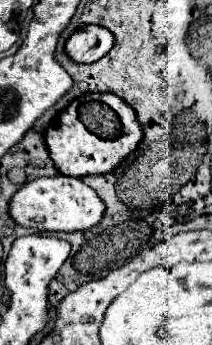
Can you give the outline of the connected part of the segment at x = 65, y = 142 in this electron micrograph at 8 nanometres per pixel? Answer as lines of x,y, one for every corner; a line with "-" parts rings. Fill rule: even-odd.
85,93
71,101
47,127
45,145
51,161
61,175
85,177
115,169
143,139
141,123
135,111
113,93

